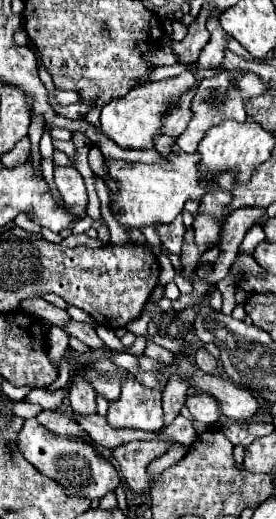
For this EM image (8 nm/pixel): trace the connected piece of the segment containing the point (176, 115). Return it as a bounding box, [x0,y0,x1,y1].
[162,86,196,138]

